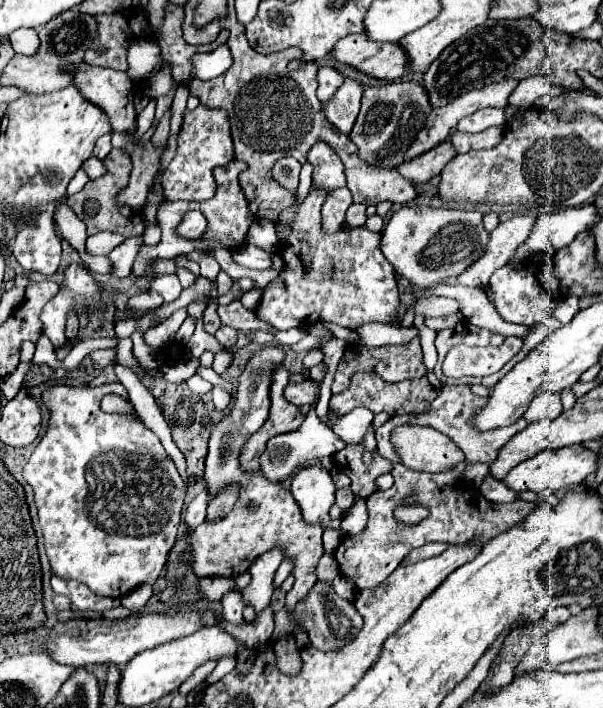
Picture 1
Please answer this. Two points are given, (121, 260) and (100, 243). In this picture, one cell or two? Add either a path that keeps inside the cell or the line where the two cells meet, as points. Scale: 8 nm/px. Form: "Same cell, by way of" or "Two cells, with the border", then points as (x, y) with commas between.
Two cells, with the border (107, 257), (117, 246), (123, 244), (123, 242), (125, 242), (126, 239)

